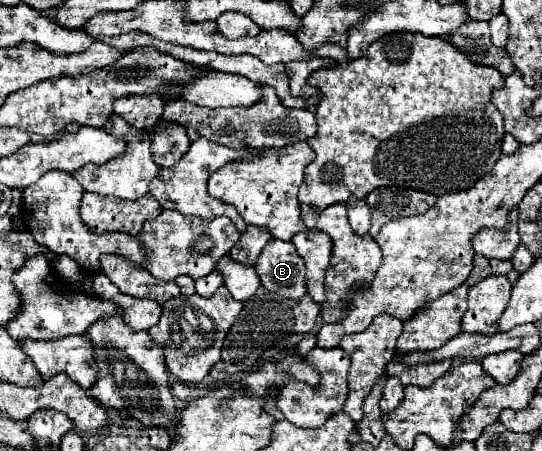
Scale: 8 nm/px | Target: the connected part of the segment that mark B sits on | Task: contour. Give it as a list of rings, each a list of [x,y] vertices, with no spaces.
[[[271,238],[255,262],[261,284],[285,298],[301,298],[305,288],[305,262],[291,242]]]

